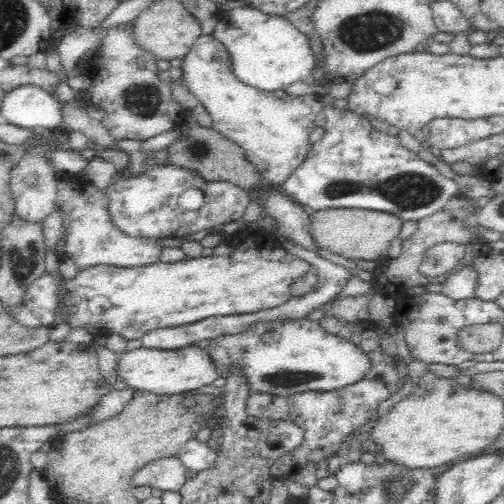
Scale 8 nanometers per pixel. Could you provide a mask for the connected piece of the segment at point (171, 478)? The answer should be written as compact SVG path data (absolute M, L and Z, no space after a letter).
M177 455L159 458L137 468L129 476L129 484L133 487L149 486L163 491L180 491L187 479L181 460Z

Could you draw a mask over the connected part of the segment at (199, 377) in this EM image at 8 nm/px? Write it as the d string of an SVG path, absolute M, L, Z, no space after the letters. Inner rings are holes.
M199 343L183 346L174 350L150 350L148 348L137 348L119 355L117 375L122 376L128 385L138 387L138 390L146 389L154 391L159 395L178 394L198 390L204 386L214 384L222 373L220 363L212 357L210 349L200 347Z

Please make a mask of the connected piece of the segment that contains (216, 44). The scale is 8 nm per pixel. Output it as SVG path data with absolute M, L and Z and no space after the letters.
M213 35L198 38L183 61L182 70L184 87L190 89L207 109L212 118L211 127L243 148L246 161L254 166L263 183L280 187L306 161L312 145L310 132L316 128L316 114L322 111L320 97L293 96L286 90L261 90L261 88L243 82L236 75L230 48L227 48Z

